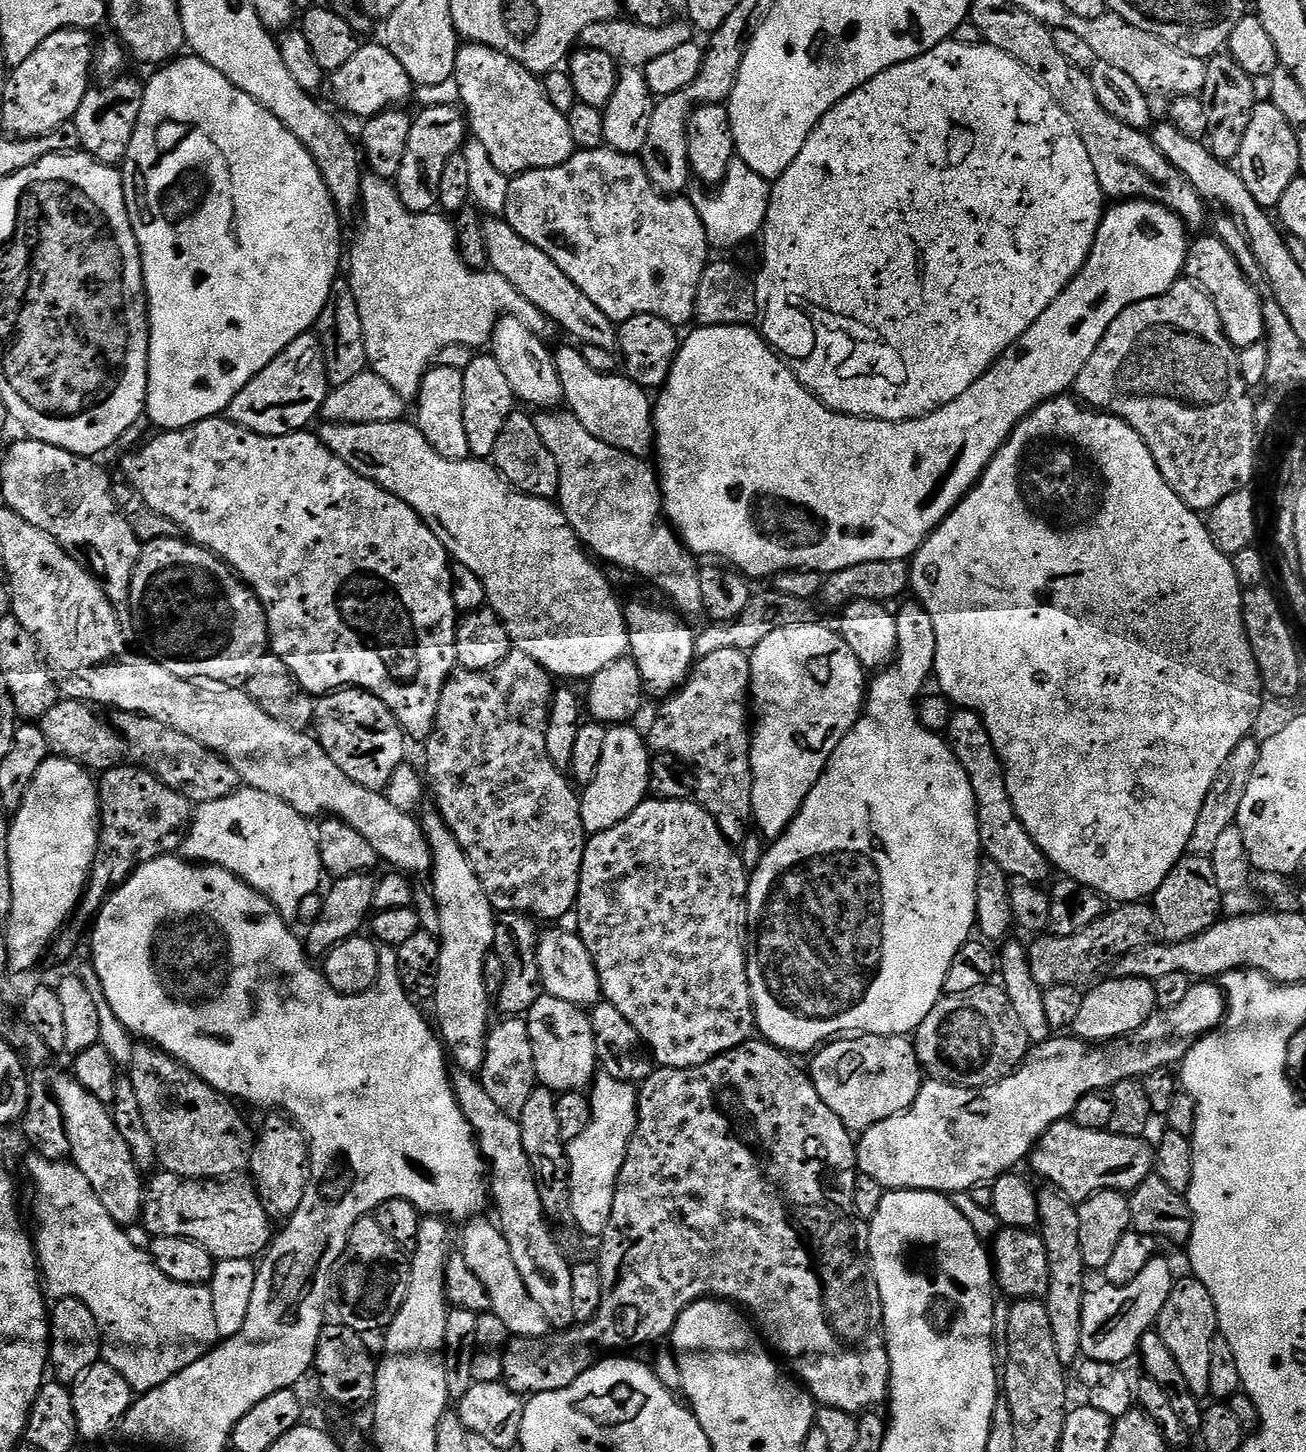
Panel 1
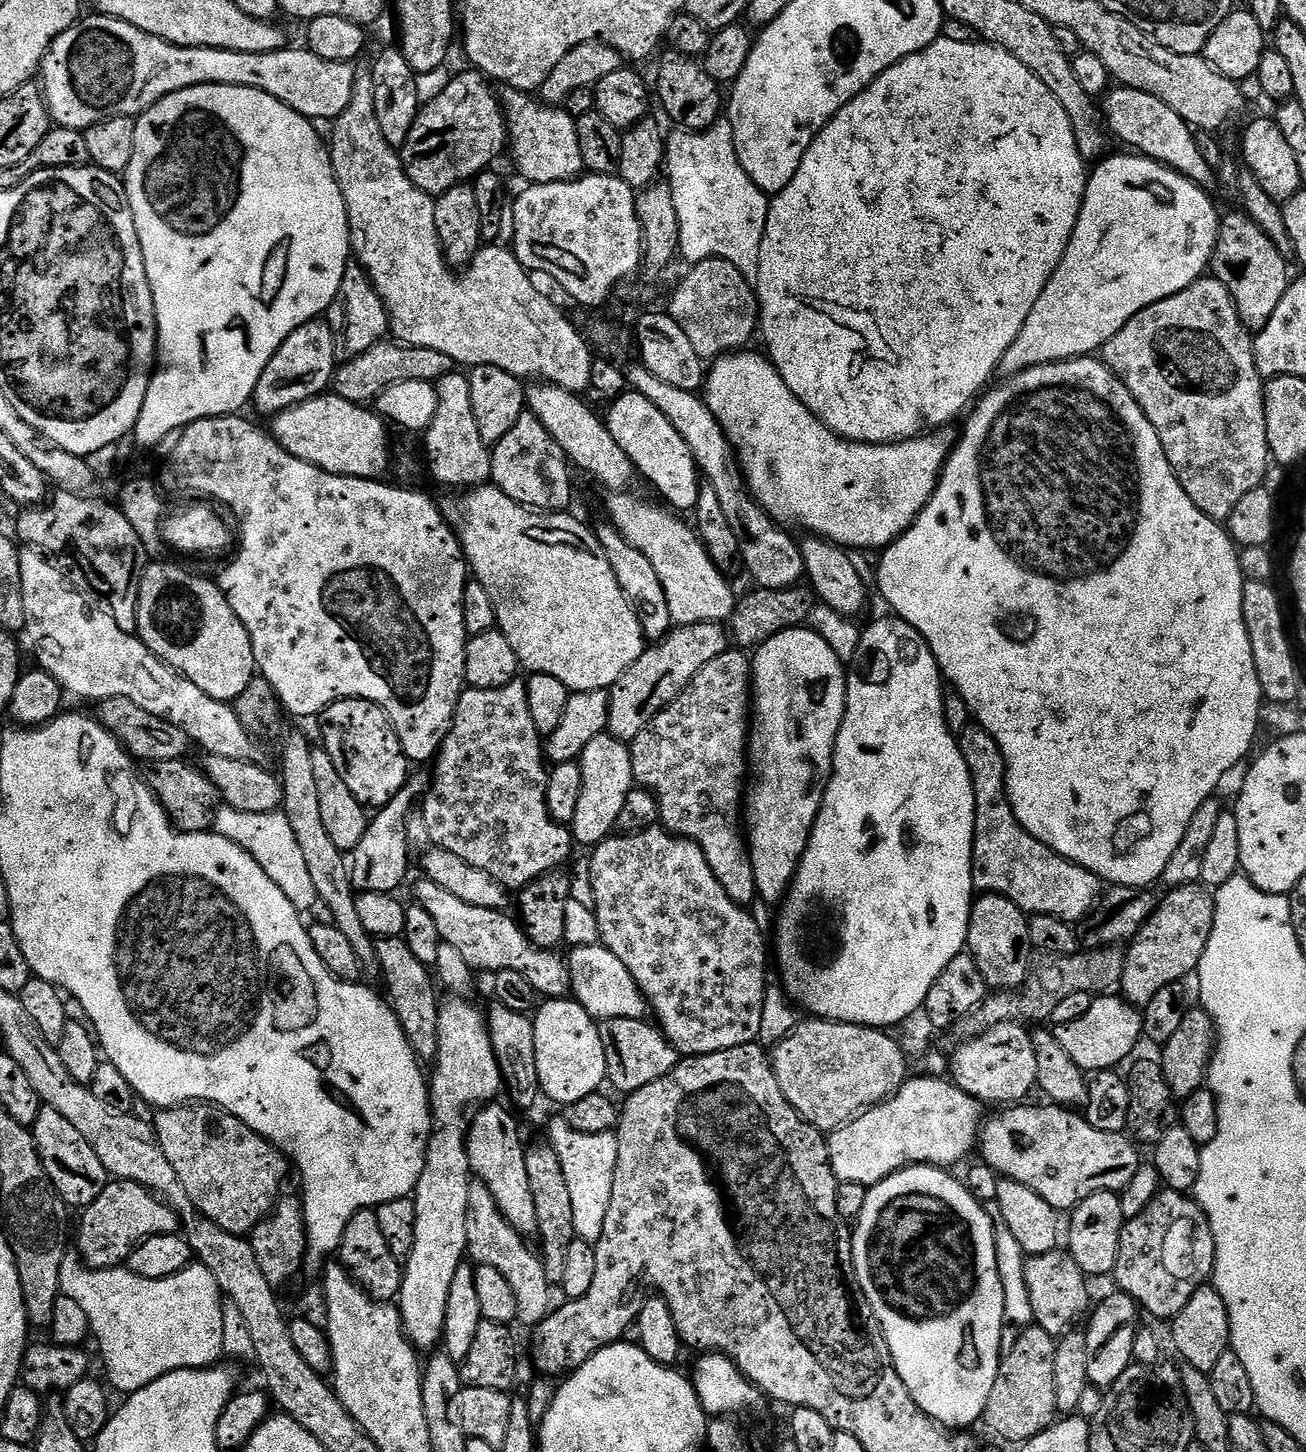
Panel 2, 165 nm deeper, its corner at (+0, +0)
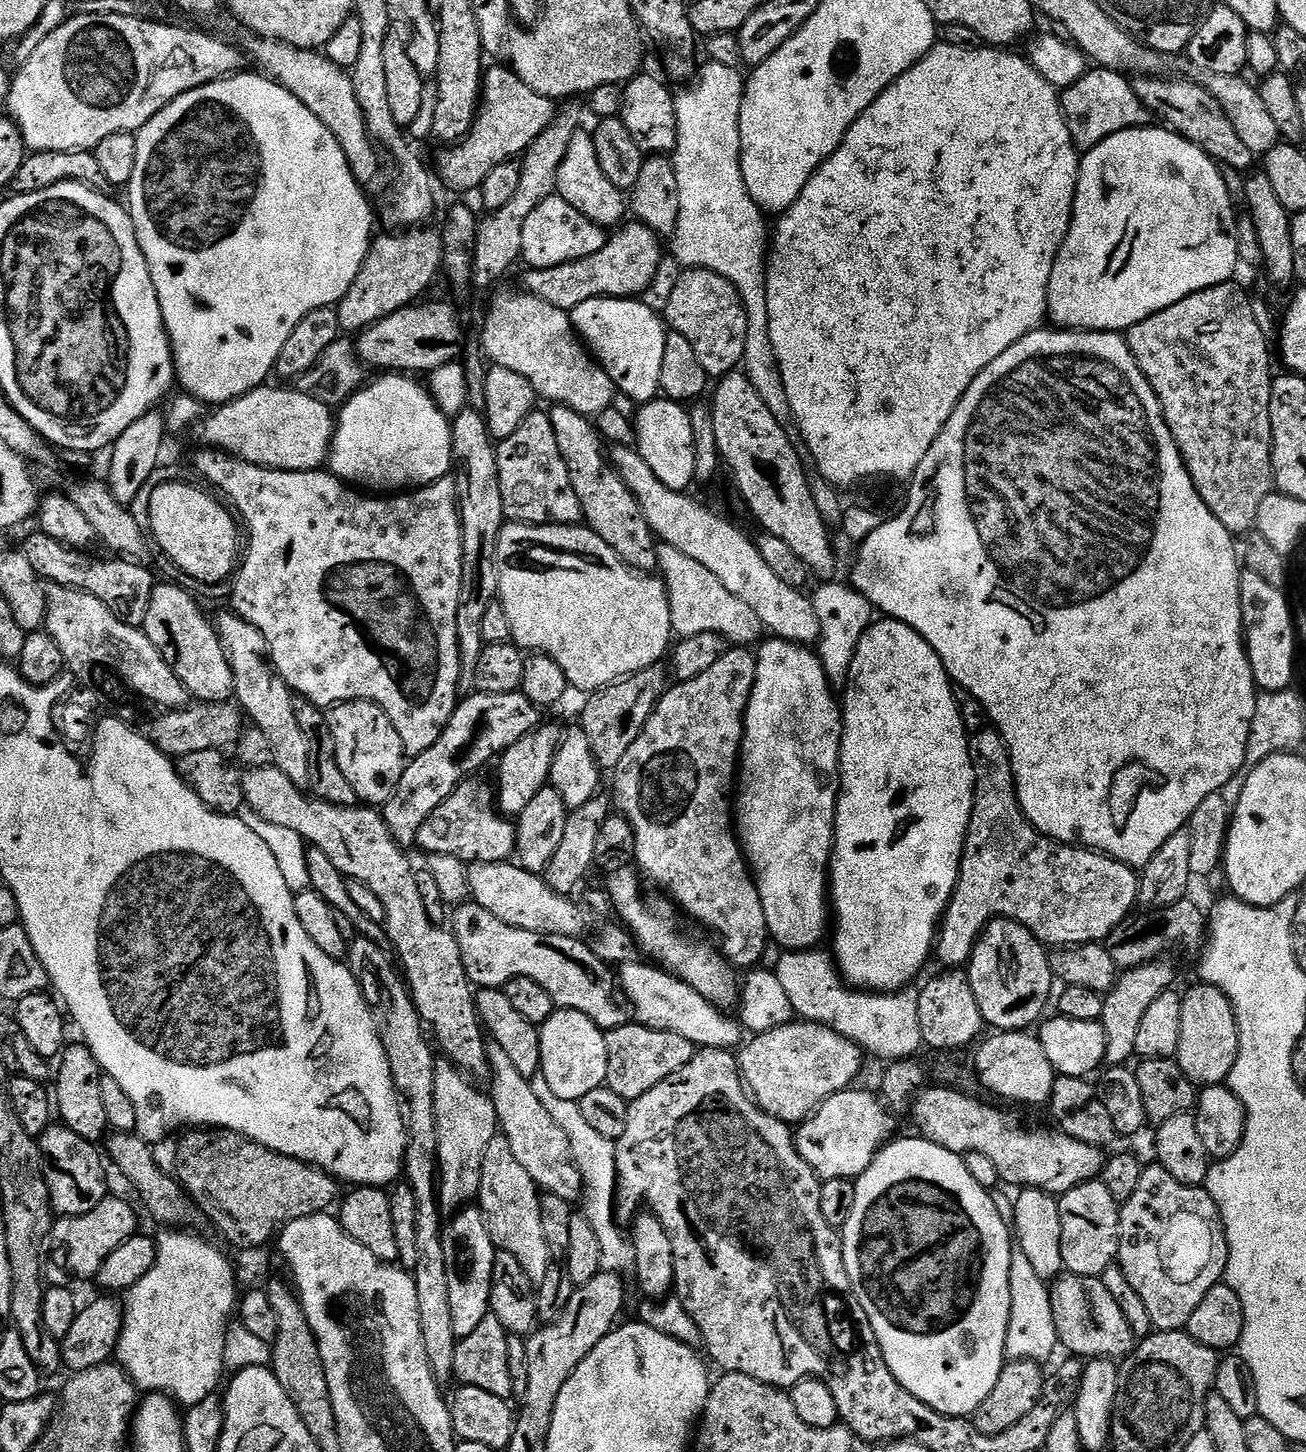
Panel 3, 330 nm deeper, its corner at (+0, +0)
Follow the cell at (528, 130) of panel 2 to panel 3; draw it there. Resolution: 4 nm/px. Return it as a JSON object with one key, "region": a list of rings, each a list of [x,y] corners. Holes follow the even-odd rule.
{"region":[[[577,130],[574,138],[570,138],[570,146],[566,150],[564,161],[558,170],[556,192],[563,200],[570,202],[570,206],[574,206],[574,210],[578,210],[578,214],[590,218],[590,222],[594,222],[605,230],[615,229],[625,219],[625,193],[616,188],[614,182],[610,182],[610,178],[606,178],[606,174],[602,174],[602,166],[598,166],[598,154],[594,154],[591,131]]]}

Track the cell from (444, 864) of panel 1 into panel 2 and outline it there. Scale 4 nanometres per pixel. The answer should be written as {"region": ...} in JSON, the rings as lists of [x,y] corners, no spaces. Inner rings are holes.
{"region":[[[463,995],[445,999],[438,1014],[438,1054],[436,1069],[430,1072],[430,1099],[432,1102],[432,1133],[426,1146],[426,1162],[416,1183],[416,1221],[414,1222],[414,1250],[402,1268],[398,1307],[404,1323],[404,1333],[413,1348],[428,1354],[443,1341],[446,1322],[446,1301],[450,1298],[450,1286],[458,1266],[465,1263],[468,1251],[466,1238],[466,1202],[470,1202],[470,1186],[473,1182],[472,1167],[468,1157],[468,1126],[470,1117],[485,1104],[491,1104],[501,1095],[502,1081],[498,1058],[490,1042],[485,1013],[470,1004]]]}

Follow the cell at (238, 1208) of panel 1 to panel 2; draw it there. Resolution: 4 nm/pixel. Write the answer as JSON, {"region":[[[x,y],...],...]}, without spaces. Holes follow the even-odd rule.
{"region":[[[113,1179],[102,1194],[80,1216],[80,1249],[78,1255],[89,1268],[119,1268],[136,1245],[151,1236],[179,1233],[182,1221],[169,1204],[161,1202],[138,1182]]]}

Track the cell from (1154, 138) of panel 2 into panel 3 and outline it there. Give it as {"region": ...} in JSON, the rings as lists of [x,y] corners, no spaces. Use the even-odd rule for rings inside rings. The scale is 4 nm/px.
{"region":[[[1096,66],[1085,72],[1082,78],[1078,78],[1074,86],[1063,89],[1060,108],[1064,112],[1064,121],[1077,152],[1089,152],[1091,148],[1122,130],[1143,128],[1149,123],[1150,113],[1146,106],[1142,106],[1133,83],[1128,80],[1125,73]]]}

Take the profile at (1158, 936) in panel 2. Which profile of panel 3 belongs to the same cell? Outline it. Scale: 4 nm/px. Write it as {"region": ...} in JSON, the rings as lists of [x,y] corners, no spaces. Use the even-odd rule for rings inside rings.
{"region":[[[1161,958],[1152,961],[1151,964],[1143,964],[1138,968],[1130,968],[1121,971],[1116,978],[1116,984],[1104,996],[1104,1009],[1100,1024],[1106,1030],[1106,1054],[1105,1061],[1112,1066],[1124,1066],[1128,1059],[1136,1056],[1136,1042],[1138,1029],[1142,1022],[1146,1009],[1162,993],[1169,991],[1176,980],[1176,972],[1168,965],[1167,959]]]}

